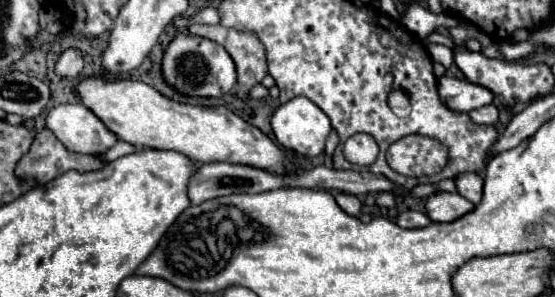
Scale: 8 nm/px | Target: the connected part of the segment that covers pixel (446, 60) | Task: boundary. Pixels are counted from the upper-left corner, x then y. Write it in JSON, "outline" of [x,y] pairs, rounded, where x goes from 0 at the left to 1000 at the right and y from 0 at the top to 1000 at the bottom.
{"outline":[[[766,148],[782,209],[796,215],[804,232],[811,229],[818,209],[814,165],[795,148]]]}

